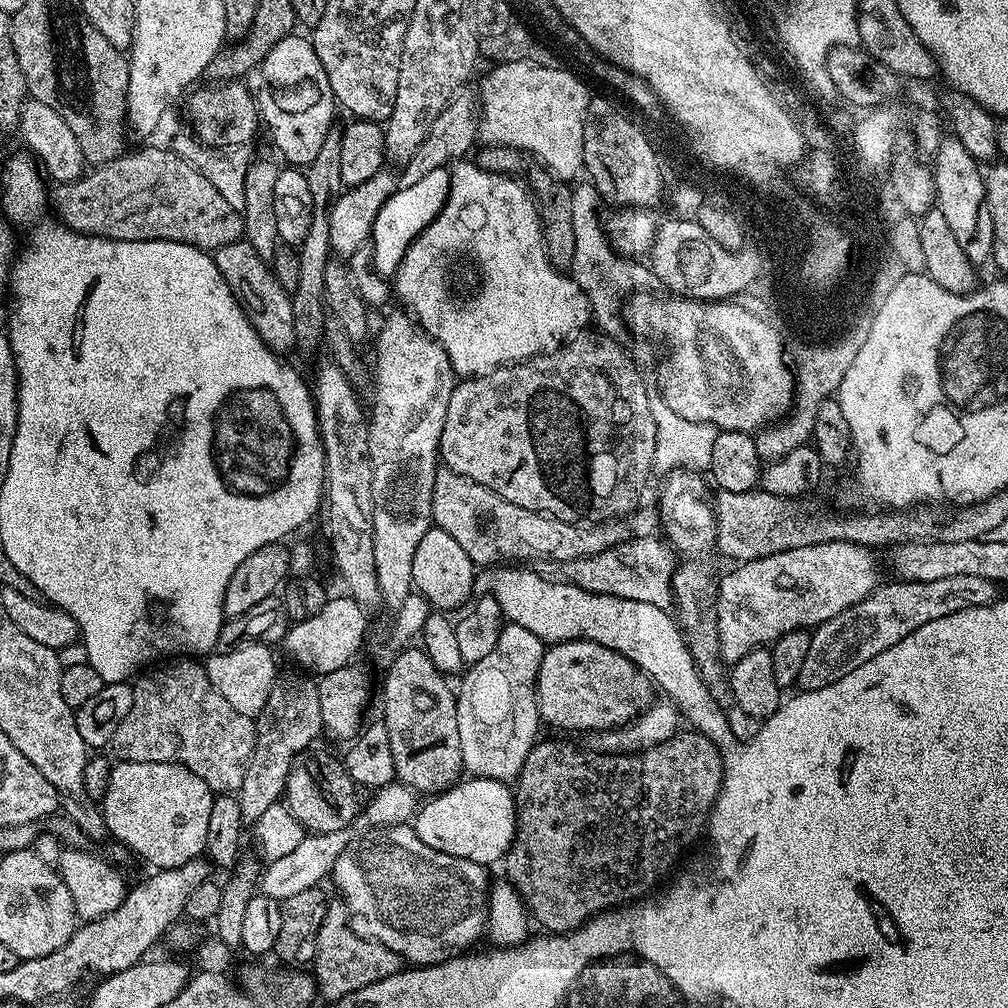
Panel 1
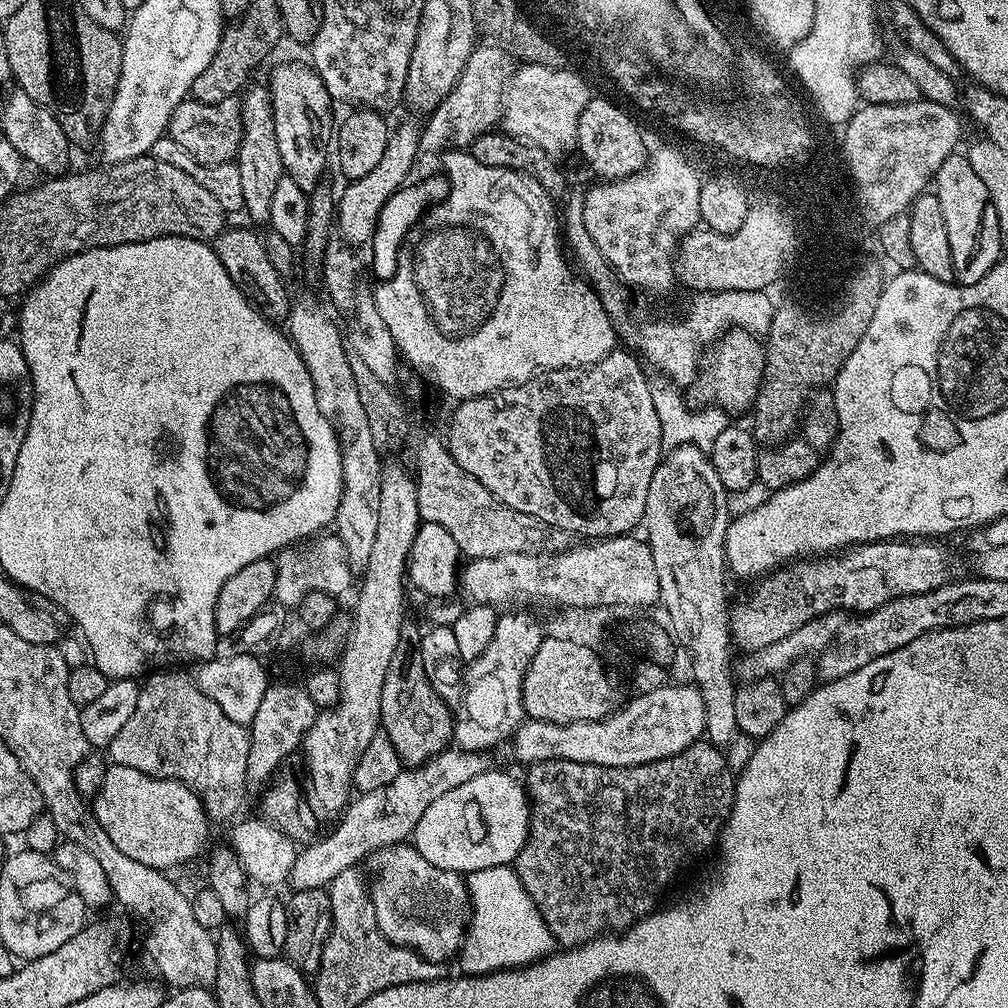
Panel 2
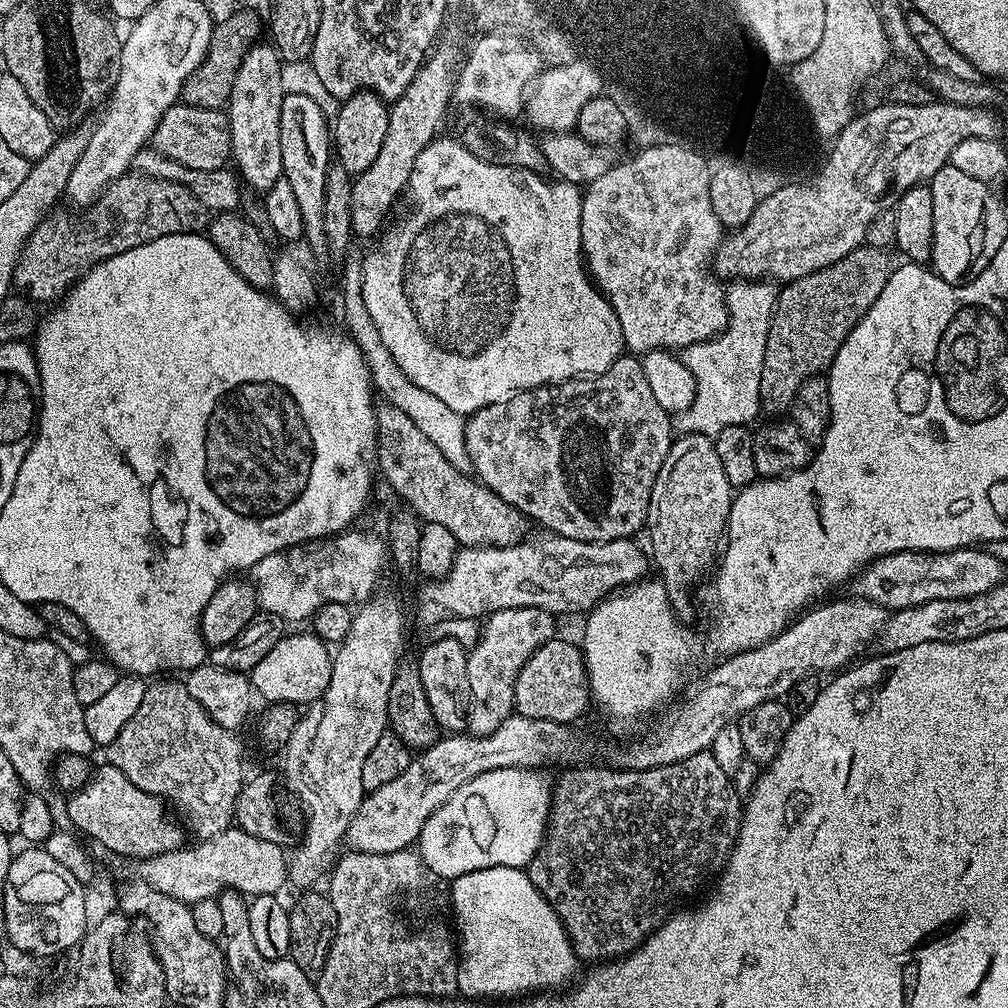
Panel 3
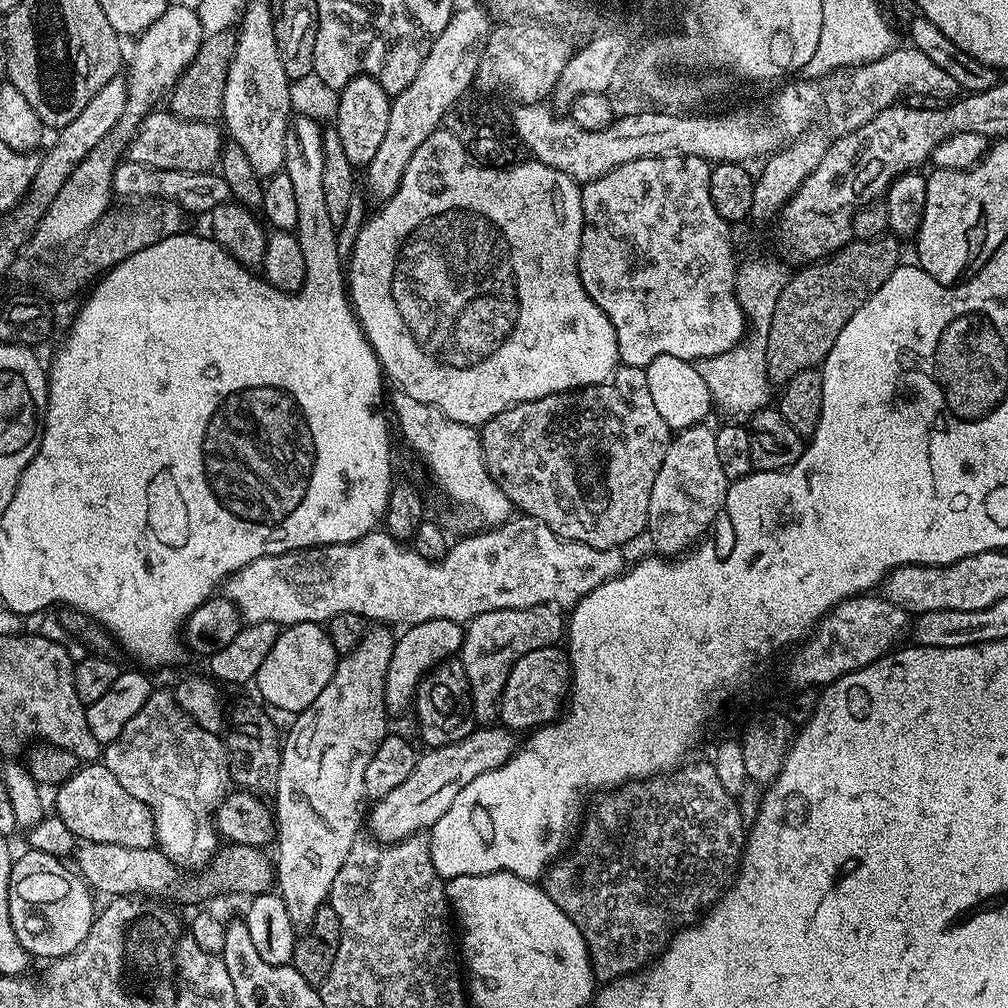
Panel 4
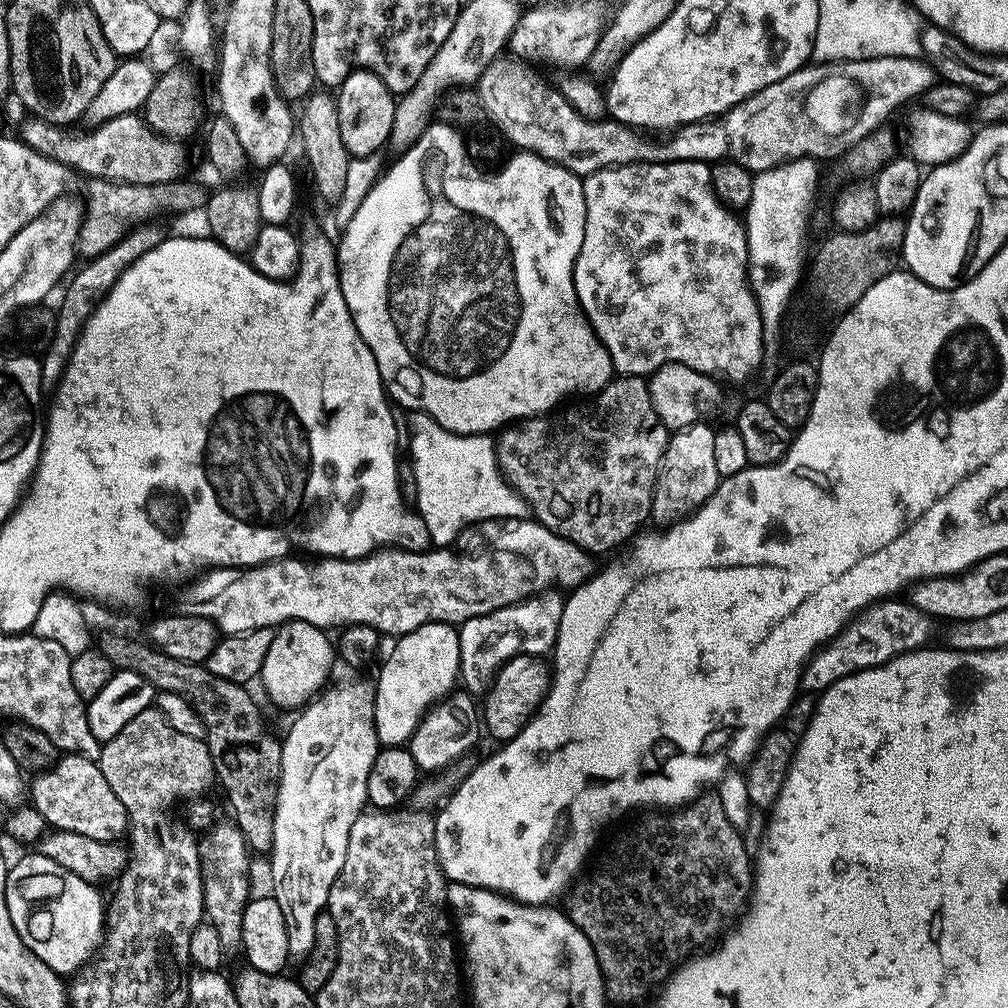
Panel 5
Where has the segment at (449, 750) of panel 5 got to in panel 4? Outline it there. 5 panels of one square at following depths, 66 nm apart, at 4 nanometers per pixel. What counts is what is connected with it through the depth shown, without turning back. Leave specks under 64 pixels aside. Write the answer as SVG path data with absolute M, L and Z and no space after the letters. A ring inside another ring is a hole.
M459 658L441 660L416 687L414 709L420 723L420 736L428 748L450 746L475 732L478 721L472 715L472 687Z

